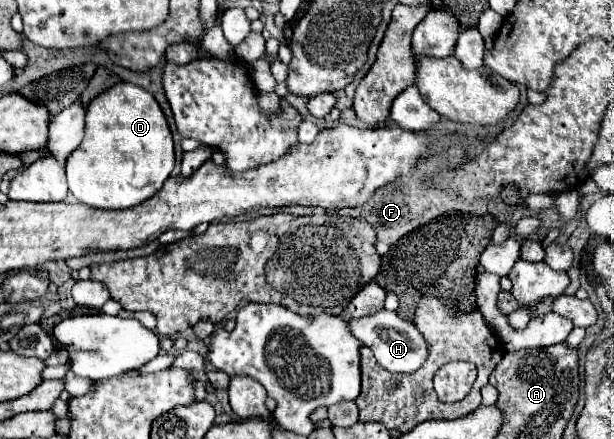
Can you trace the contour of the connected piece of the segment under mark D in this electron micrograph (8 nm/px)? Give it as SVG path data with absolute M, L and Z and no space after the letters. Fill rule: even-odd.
M116 83L90 101L86 135L66 163L66 179L80 203L98 209L128 209L144 203L164 185L174 161L172 133L154 95L132 83Z

